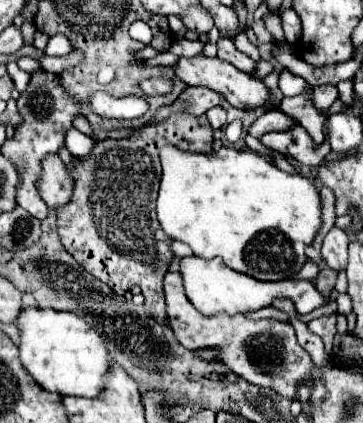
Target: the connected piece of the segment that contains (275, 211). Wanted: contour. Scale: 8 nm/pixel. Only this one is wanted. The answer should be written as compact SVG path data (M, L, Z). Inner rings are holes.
M167 145L161 149L163 179L157 197L157 219L161 229L187 243L195 255L213 259L223 257L225 265L261 281L281 281L293 277L307 263L305 247L313 245L321 231L321 195L303 175L291 175L253 151L235 151L223 147L221 153L181 153Z

